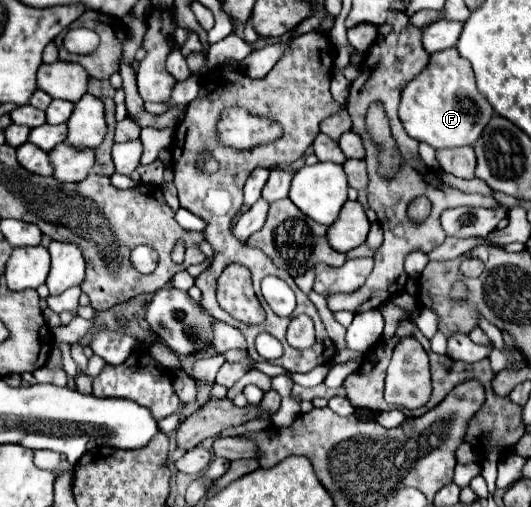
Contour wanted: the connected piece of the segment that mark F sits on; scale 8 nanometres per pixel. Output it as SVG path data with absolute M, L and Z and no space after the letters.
M457 48L431 54L427 68L417 74L401 92L399 120L407 134L419 142L427 142L435 150L473 146L493 116L487 98L477 90L471 62L461 58Z

